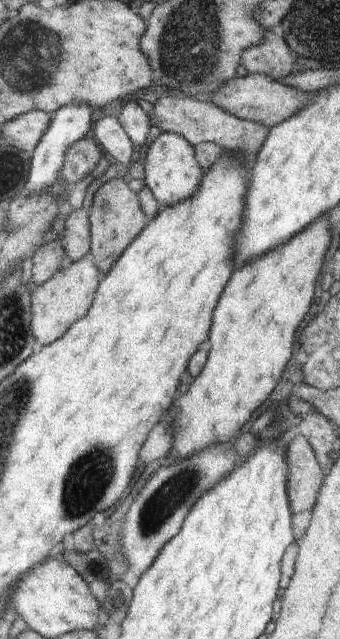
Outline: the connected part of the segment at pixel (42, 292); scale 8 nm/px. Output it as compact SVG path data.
M88 255L80 260L69 262L52 279L35 286L33 292L32 333L41 347L51 345L61 338L77 320L84 318L92 306L96 286L100 282L100 269Z

